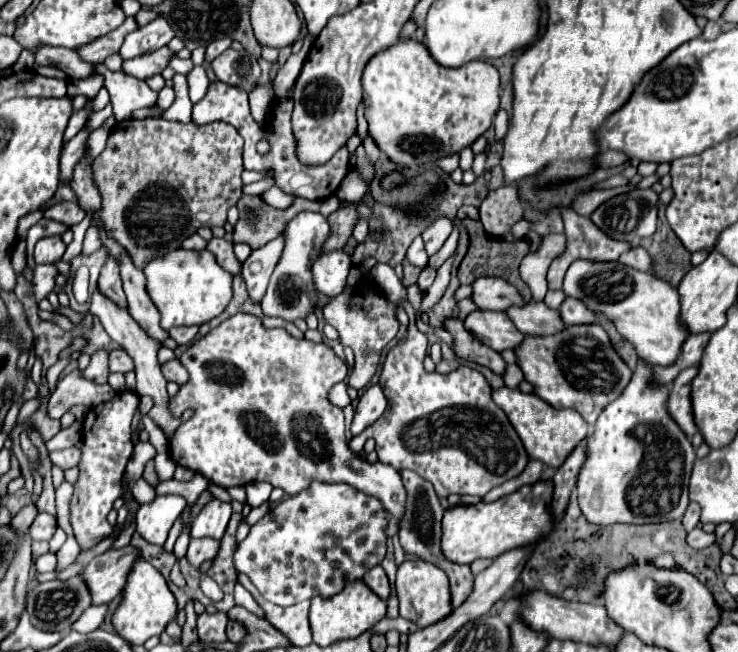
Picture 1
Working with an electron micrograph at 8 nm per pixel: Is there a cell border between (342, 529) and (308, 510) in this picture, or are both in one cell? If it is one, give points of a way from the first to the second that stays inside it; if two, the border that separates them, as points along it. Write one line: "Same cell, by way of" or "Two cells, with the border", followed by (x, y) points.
Same cell, by way of (332, 508)

